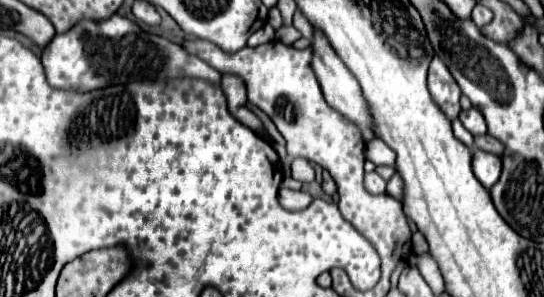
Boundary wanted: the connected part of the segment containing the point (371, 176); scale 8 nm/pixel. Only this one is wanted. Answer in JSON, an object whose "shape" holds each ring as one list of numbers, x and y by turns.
{"shape":[[366,173,364,183,366,183,366,189,368,189,370,193,374,193,374,195,386,193,386,181,384,181,378,173]]}

